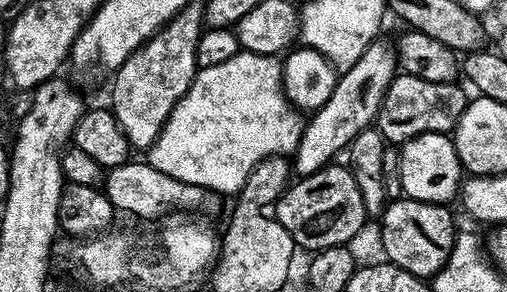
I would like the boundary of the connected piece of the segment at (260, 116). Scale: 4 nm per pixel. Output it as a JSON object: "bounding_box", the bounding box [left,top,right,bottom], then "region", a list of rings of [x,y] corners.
{"bounding_box":[146,50,305,194],"region":[[[243,50],[219,66],[199,69],[192,79],[190,90],[186,90],[186,94],[176,103],[164,123],[164,129],[152,147],[147,149],[146,162],[154,166],[154,170],[162,170],[162,174],[178,178],[178,182],[190,182],[217,194],[239,193],[250,170],[258,166],[258,162],[291,157],[304,133],[305,117],[293,107],[284,93],[281,71],[282,64],[277,57]]]}

